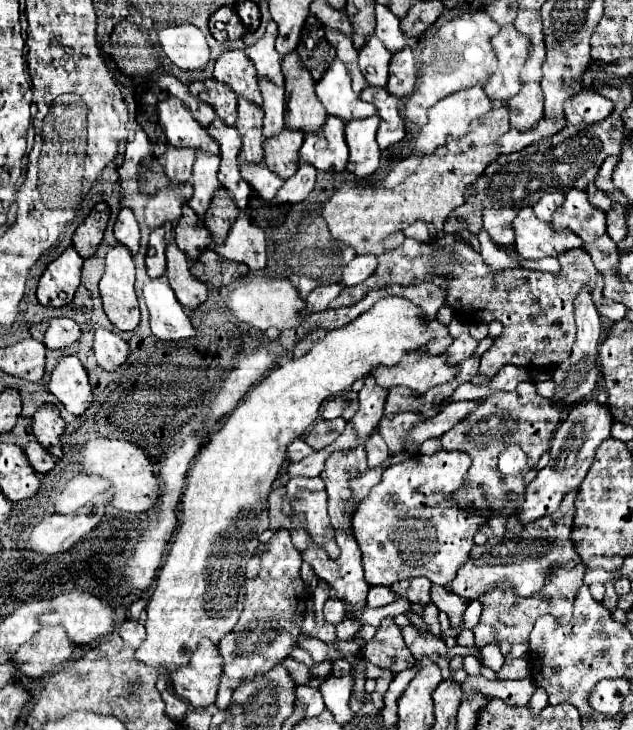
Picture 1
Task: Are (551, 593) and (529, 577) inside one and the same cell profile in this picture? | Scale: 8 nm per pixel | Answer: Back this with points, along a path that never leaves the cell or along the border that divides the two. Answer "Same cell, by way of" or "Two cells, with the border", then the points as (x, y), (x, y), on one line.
Two cells, with the border (502, 582), (508, 582), (512, 586), (512, 590), (519, 597), (528, 597), (543, 588), (546, 576), (558, 564)

